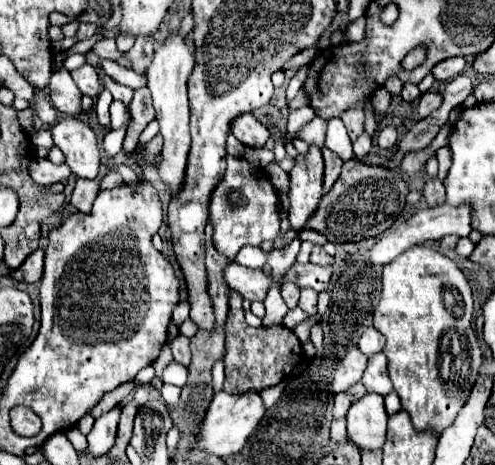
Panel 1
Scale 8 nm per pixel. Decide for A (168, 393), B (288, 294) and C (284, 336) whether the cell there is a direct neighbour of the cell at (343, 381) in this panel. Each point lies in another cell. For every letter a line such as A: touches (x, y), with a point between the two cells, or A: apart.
A: apart
B: apart
C: apart

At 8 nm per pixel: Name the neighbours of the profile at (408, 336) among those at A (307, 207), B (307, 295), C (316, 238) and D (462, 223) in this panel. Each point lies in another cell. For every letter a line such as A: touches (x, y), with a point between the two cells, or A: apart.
A: apart
B: apart
C: apart
D: touches (402, 253)

